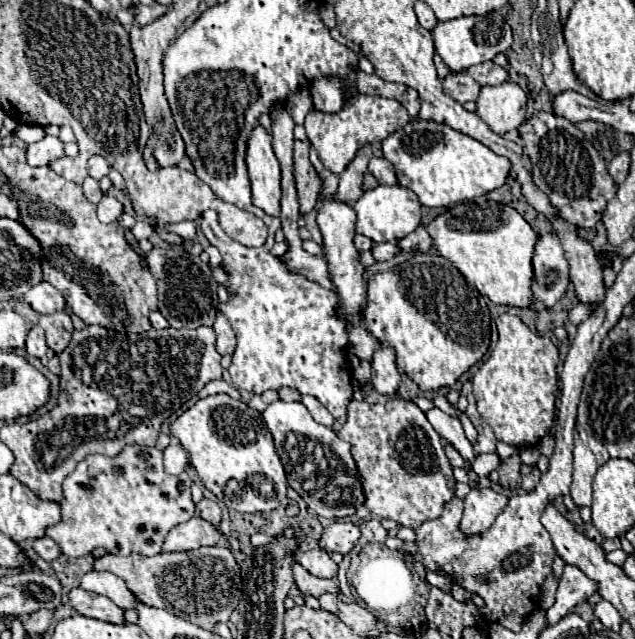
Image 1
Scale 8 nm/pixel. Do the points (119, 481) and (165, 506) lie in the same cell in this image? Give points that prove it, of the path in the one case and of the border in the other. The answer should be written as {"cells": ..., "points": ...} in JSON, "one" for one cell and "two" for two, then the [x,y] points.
{"cells":"one","points":[[149,501]]}

